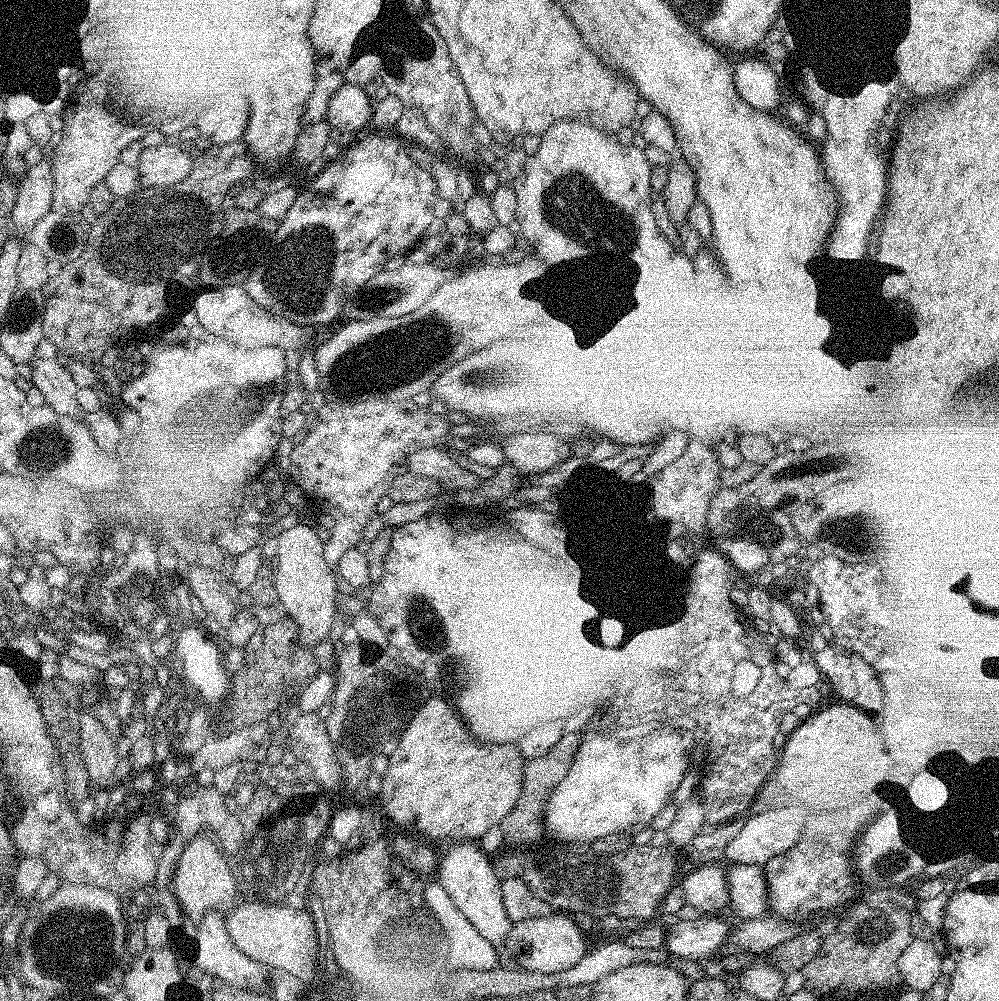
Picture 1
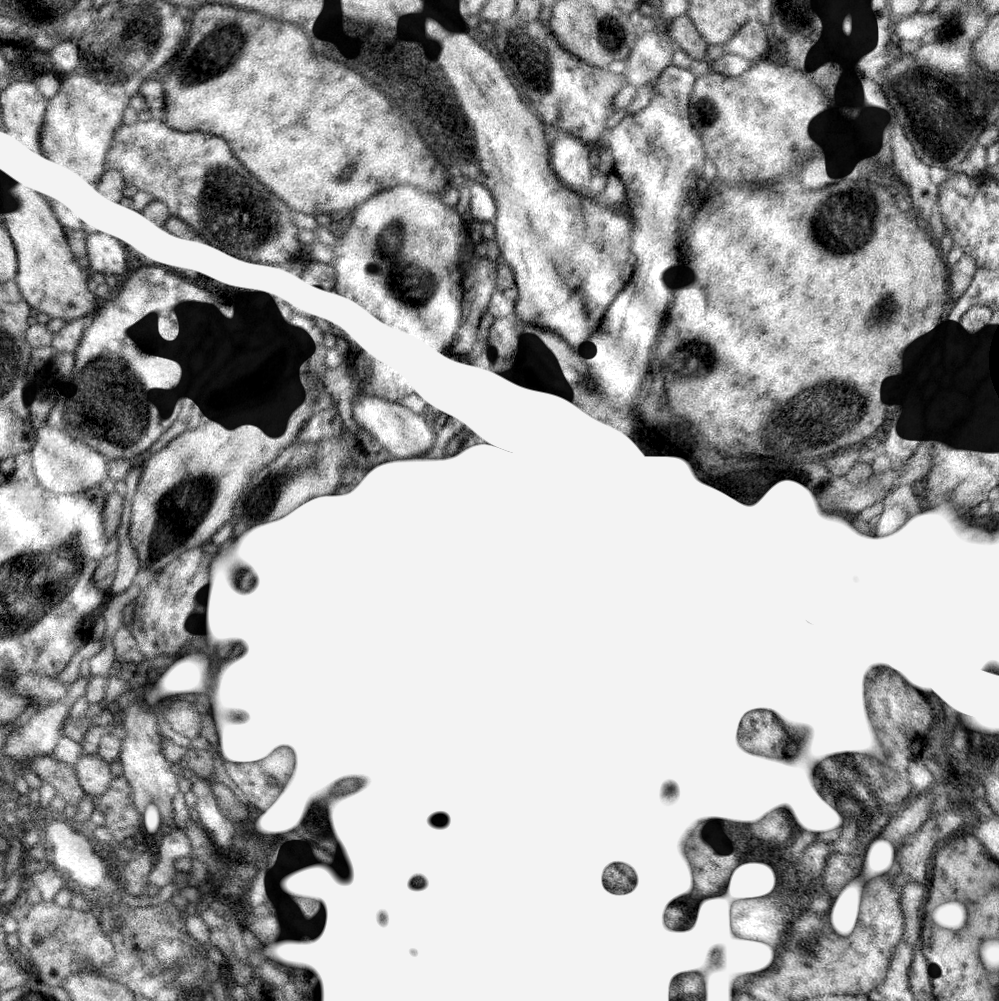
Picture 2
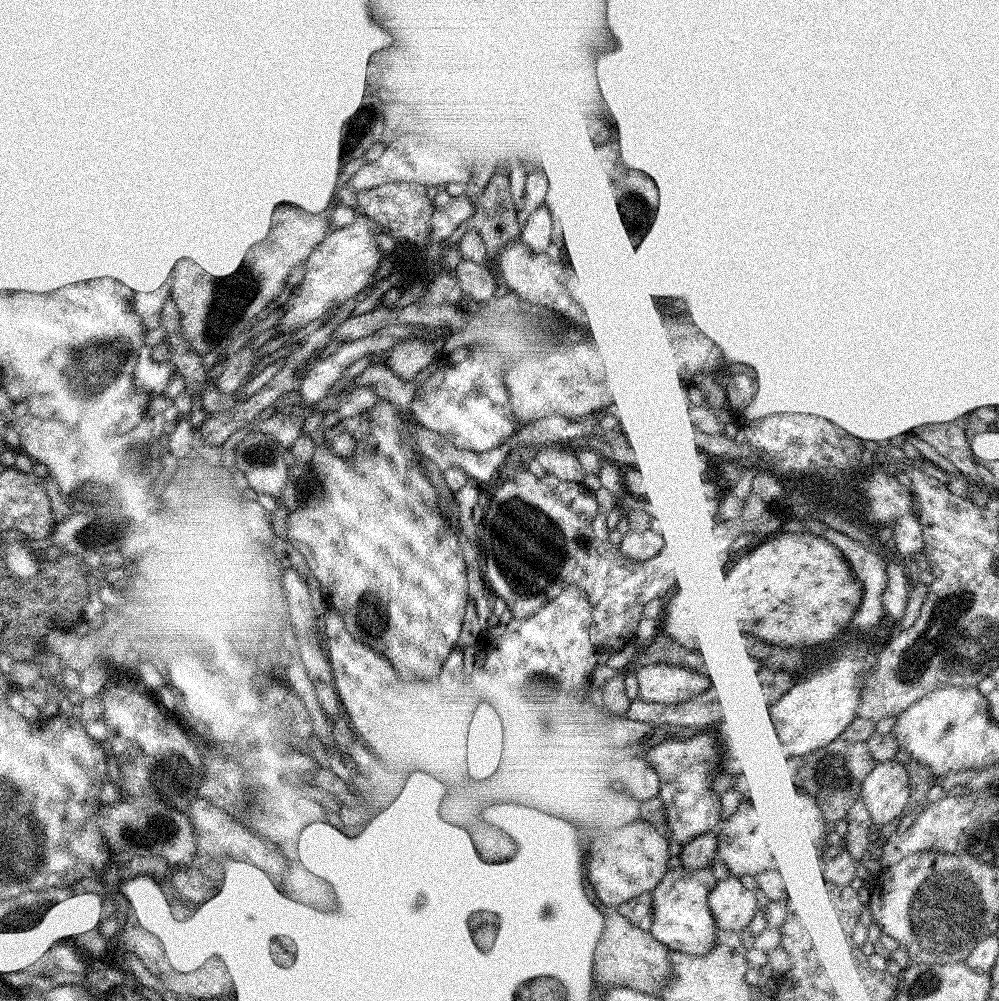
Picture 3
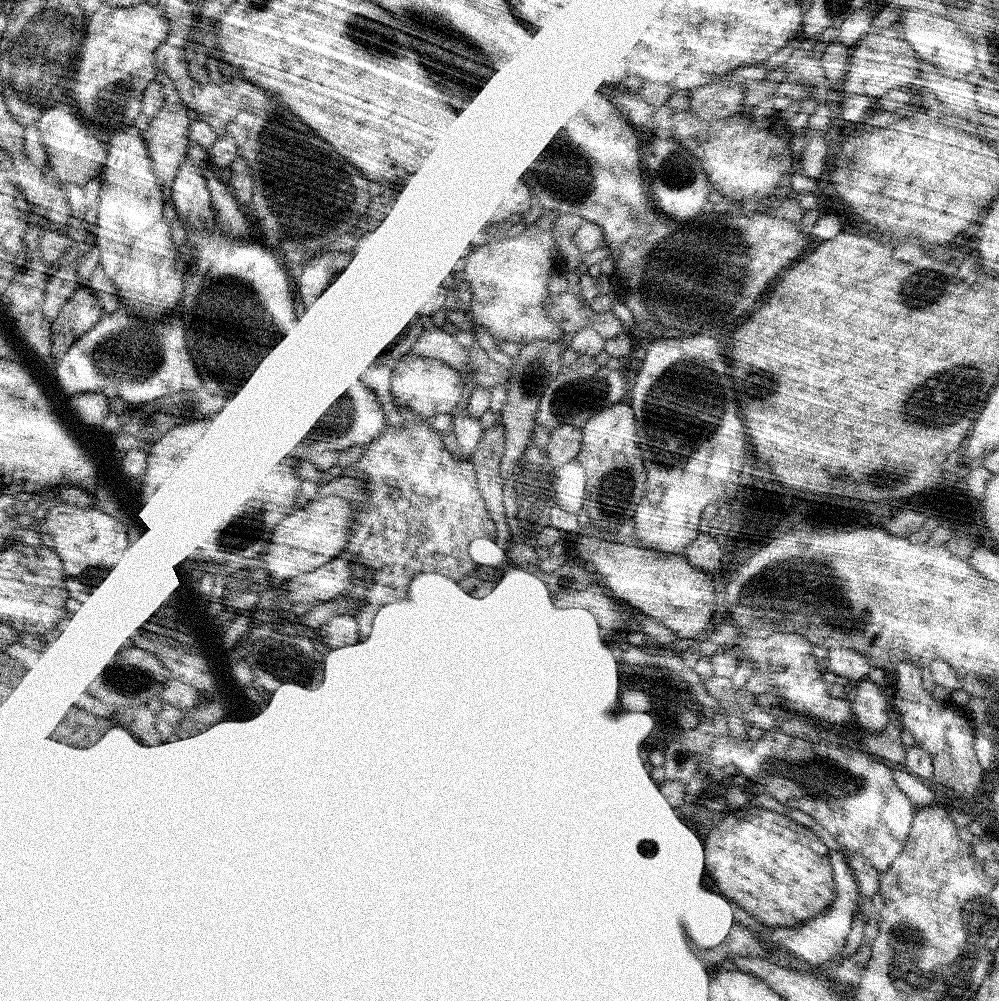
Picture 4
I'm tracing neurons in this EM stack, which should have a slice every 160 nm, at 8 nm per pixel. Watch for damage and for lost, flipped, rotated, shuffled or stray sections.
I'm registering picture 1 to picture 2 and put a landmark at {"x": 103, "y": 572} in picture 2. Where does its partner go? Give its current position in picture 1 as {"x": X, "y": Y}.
{"x": 266, "y": 419}

